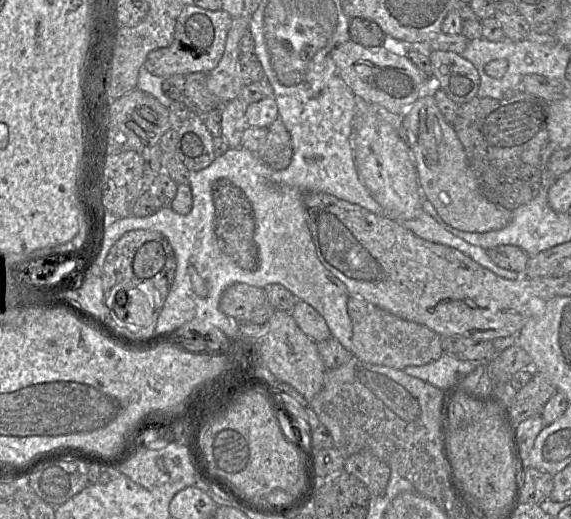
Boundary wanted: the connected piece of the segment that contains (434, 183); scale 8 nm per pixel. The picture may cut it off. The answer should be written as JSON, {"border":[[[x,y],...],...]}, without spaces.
{"border":[[[434,94],[420,96],[403,114],[402,123],[409,130],[406,142],[410,146],[422,196],[432,203],[447,224],[464,232],[483,233],[500,230],[510,223],[512,210],[495,205],[481,193],[476,176],[468,163],[464,146],[453,125],[444,118],[438,108]]]}

